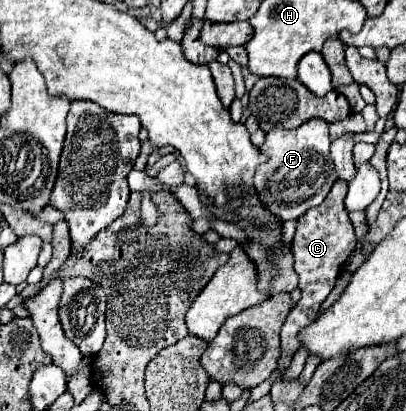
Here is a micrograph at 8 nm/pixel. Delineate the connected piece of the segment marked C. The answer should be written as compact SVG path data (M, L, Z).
M337 180L327 194L327 198L307 210L307 214L301 214L297 218L297 230L295 230L295 240L293 240L293 258L295 258L295 272L299 274L299 288L303 292L301 300L295 304L291 314L287 316L283 328L281 328L281 358L279 358L279 374L283 376L289 370L289 364L293 360L293 354L299 350L299 330L303 326L309 326L315 318L317 312L323 304L323 300L329 296L329 292L335 286L335 280L345 266L349 254L357 246L357 238L353 232L353 224L347 216L345 210L345 194L347 194L347 184L343 180Z

